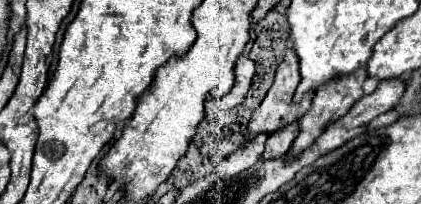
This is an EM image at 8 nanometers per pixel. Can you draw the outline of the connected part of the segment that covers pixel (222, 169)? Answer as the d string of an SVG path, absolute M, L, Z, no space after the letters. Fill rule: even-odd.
M259 134L259 138L251 138L251 142L245 142L241 148L237 148L233 154L229 154L217 166L217 174L223 176L223 178L233 178L235 174L253 166L263 154L263 146L265 146L267 136L269 134Z

